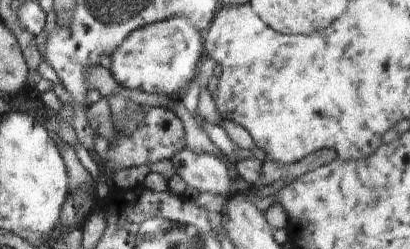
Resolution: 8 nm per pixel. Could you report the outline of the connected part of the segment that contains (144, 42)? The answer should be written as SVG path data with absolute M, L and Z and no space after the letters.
M185 17L168 18L135 29L109 53L109 72L125 88L156 95L172 95L186 89L205 53L204 36Z

